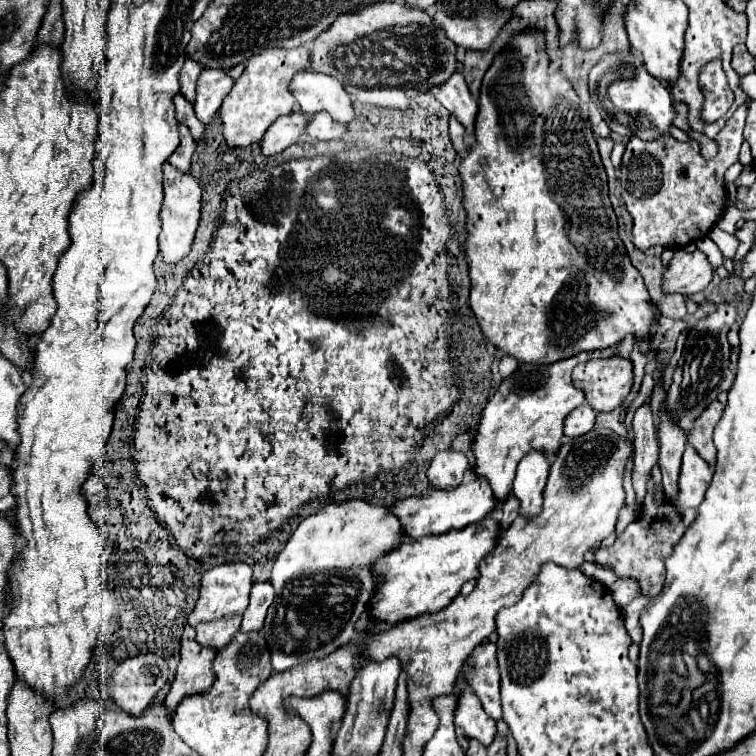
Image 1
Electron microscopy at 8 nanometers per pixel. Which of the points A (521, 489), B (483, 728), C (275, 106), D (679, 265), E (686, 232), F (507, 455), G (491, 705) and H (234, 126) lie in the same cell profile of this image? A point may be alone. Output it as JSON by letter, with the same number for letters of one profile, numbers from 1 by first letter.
{"A":1,"B":2,"C":3,"D":4,"E":5,"F":6,"G":7,"H":3}

